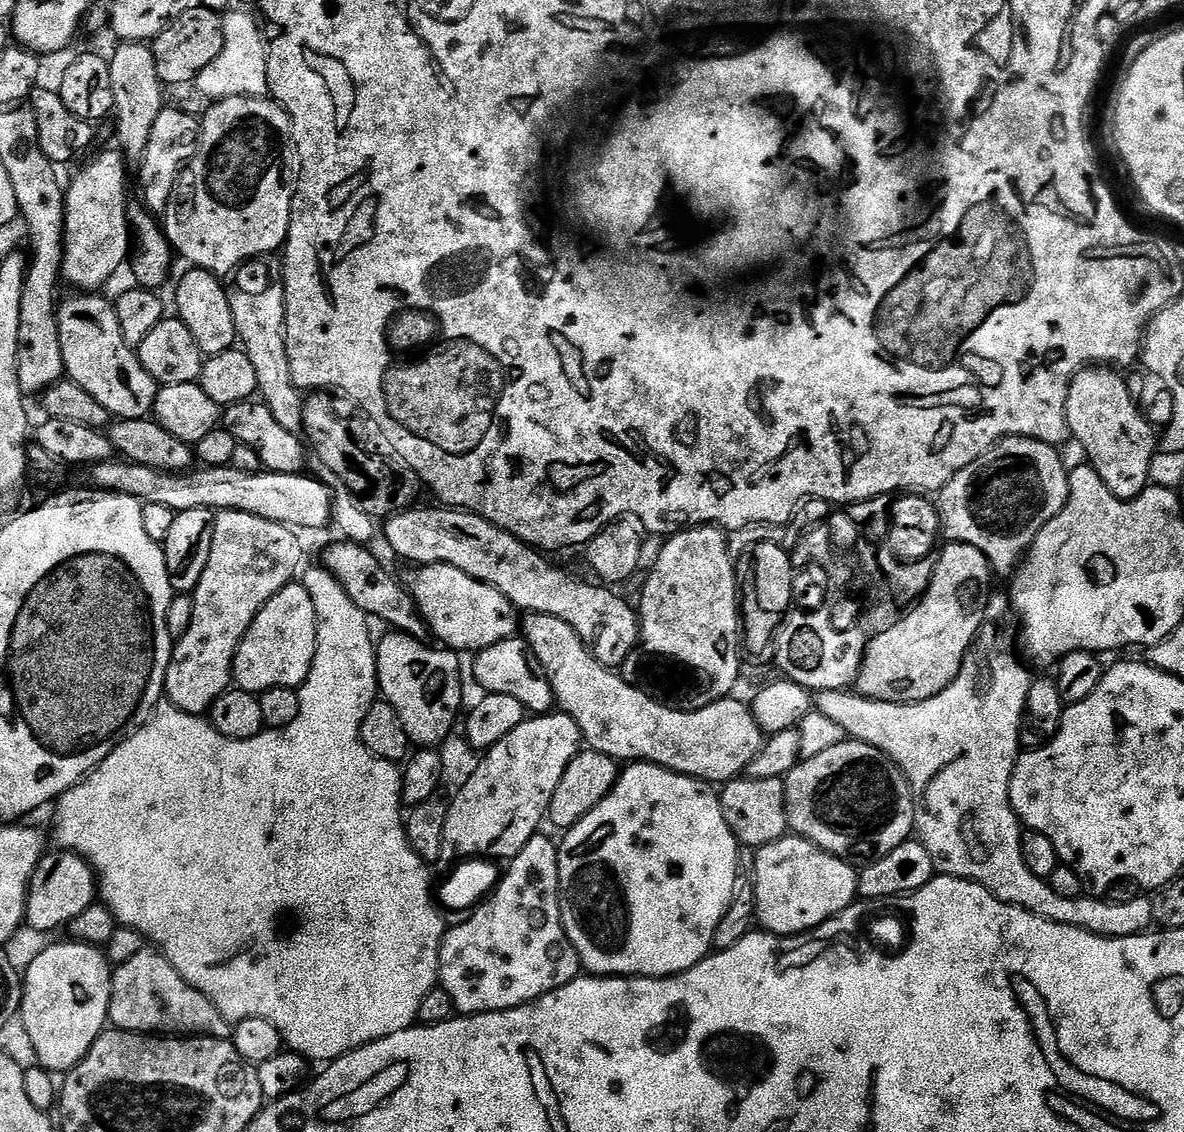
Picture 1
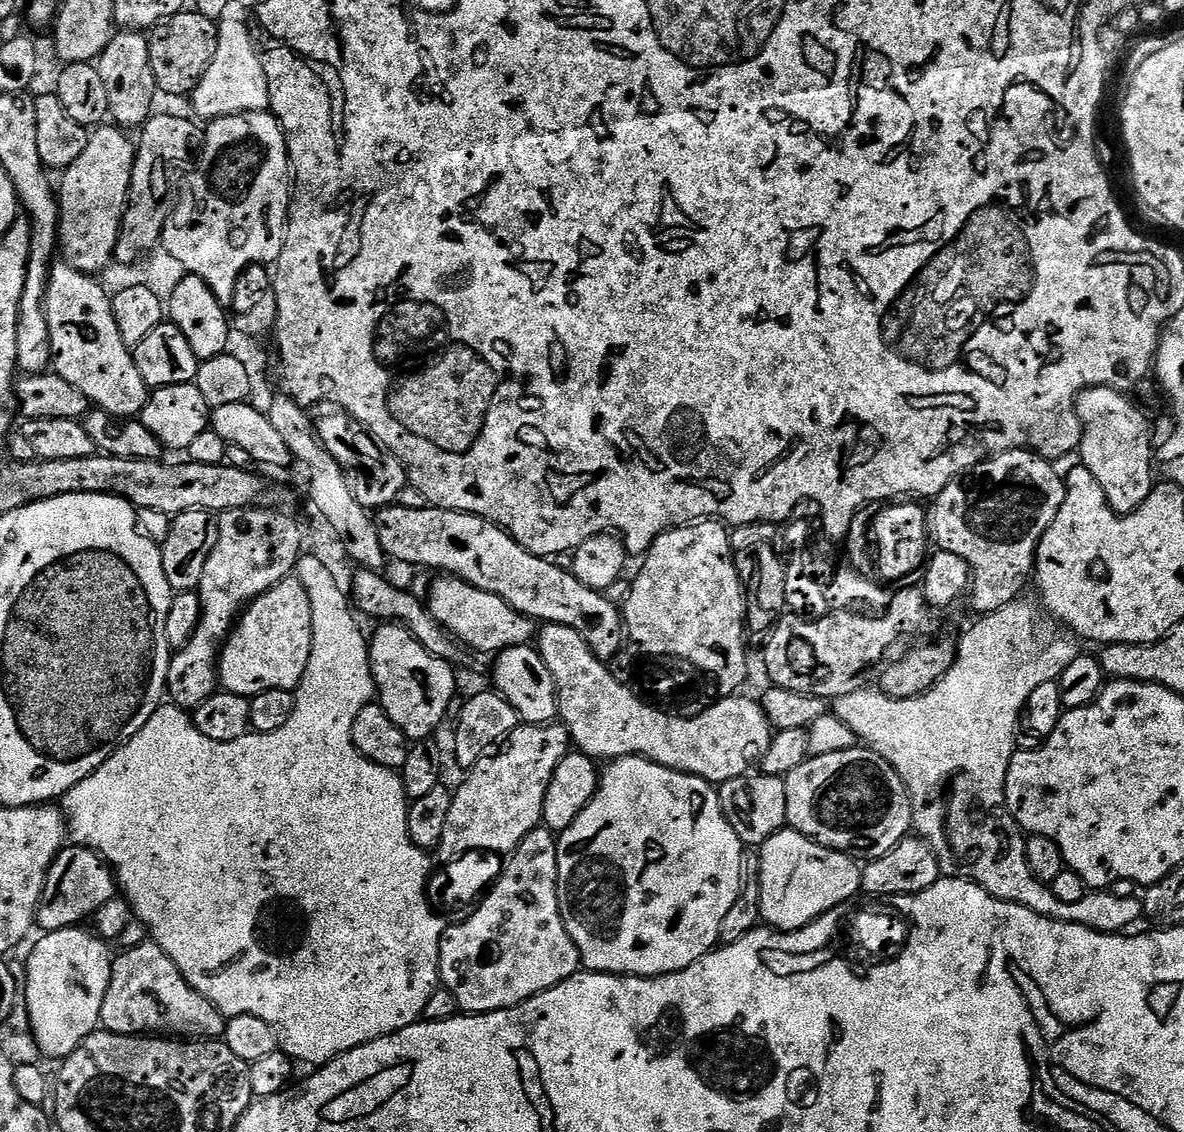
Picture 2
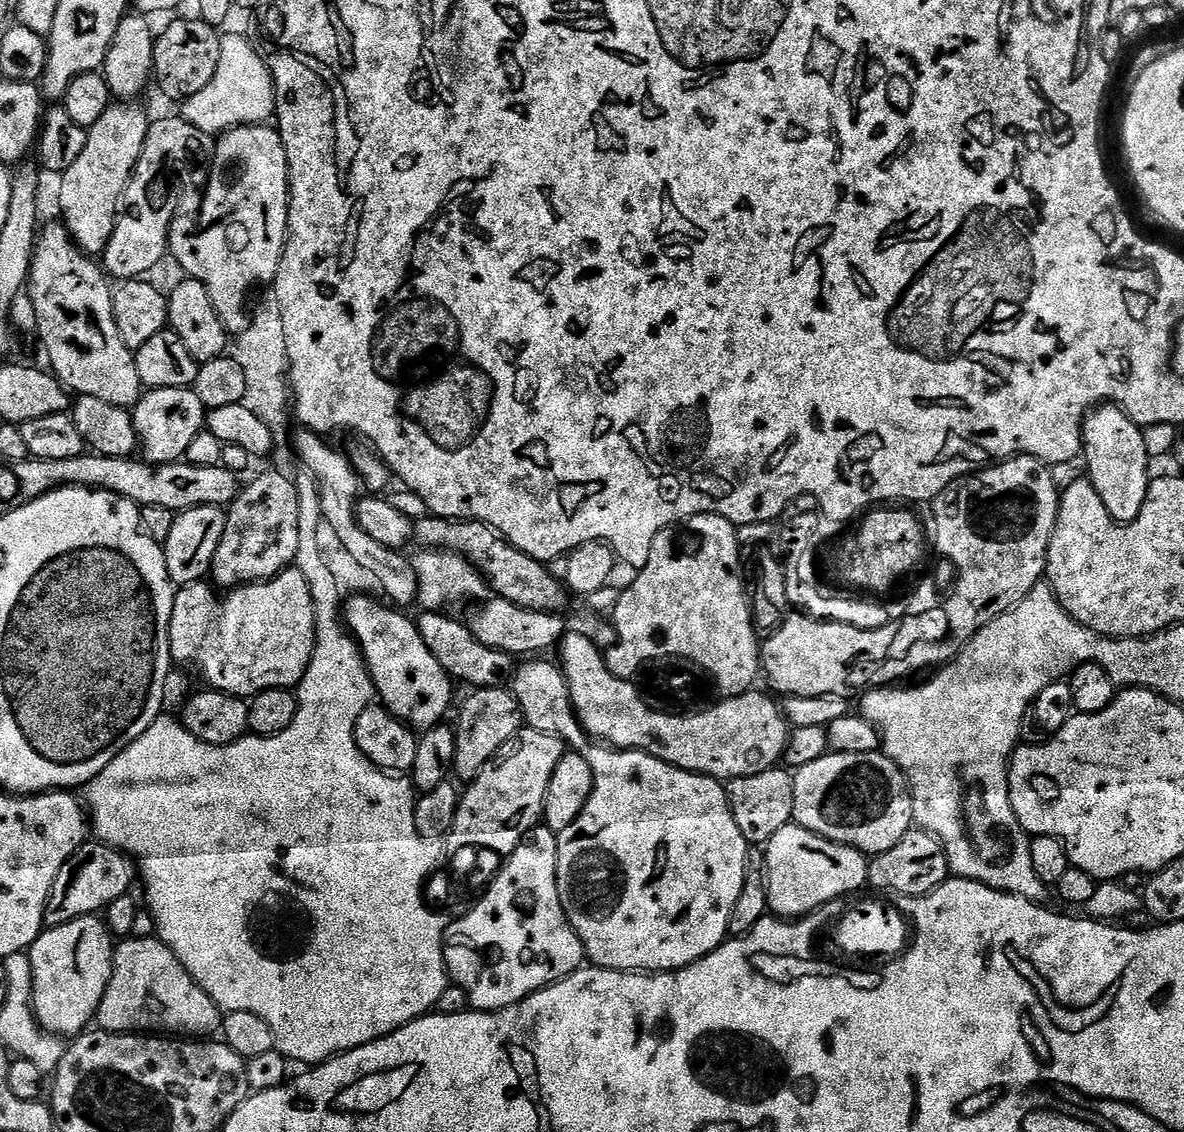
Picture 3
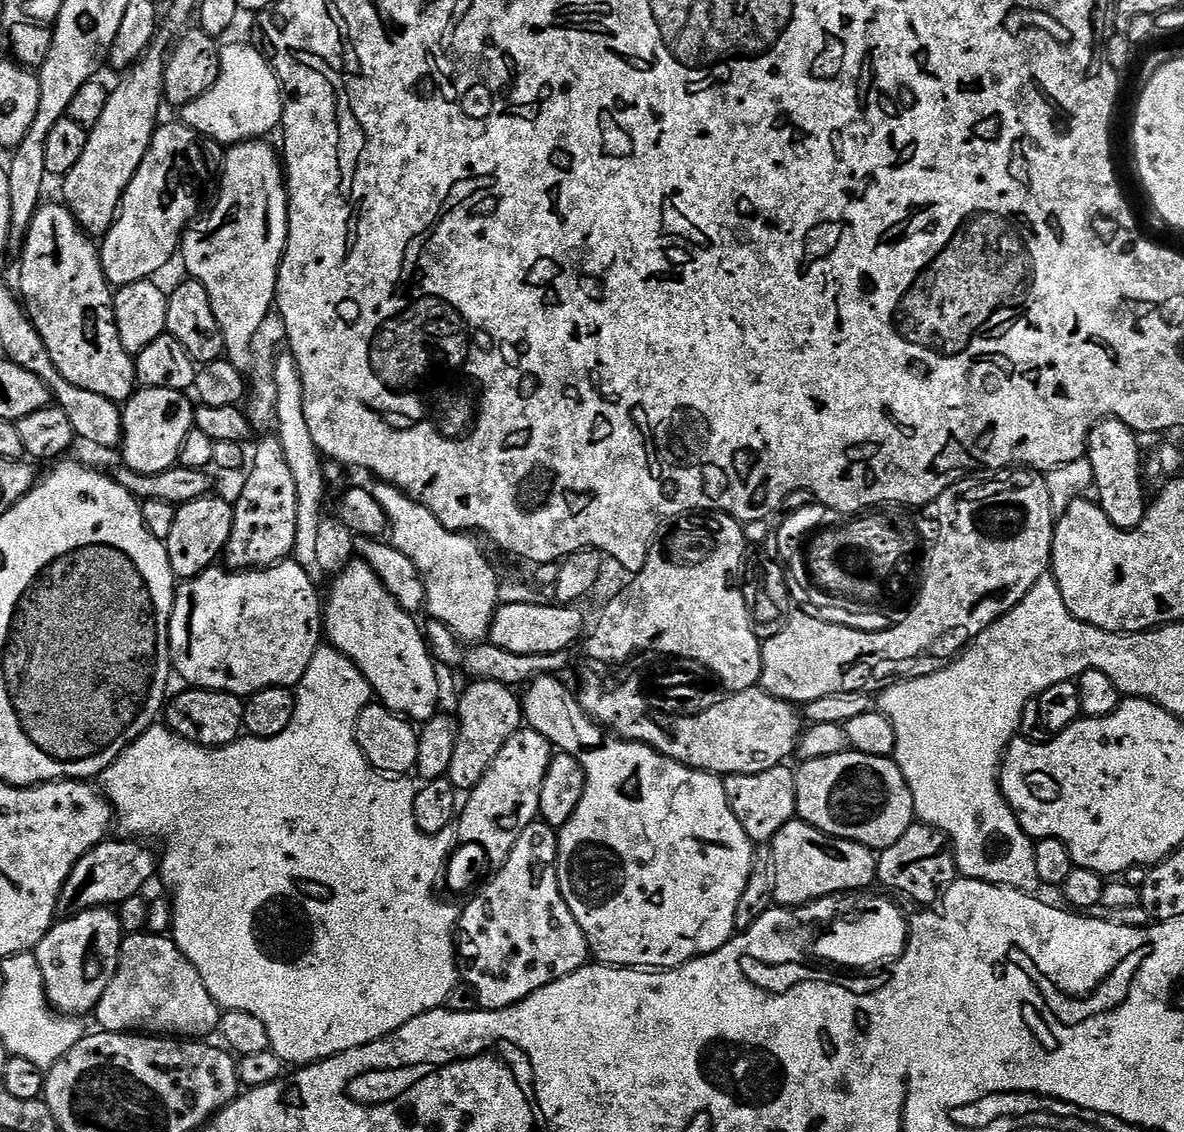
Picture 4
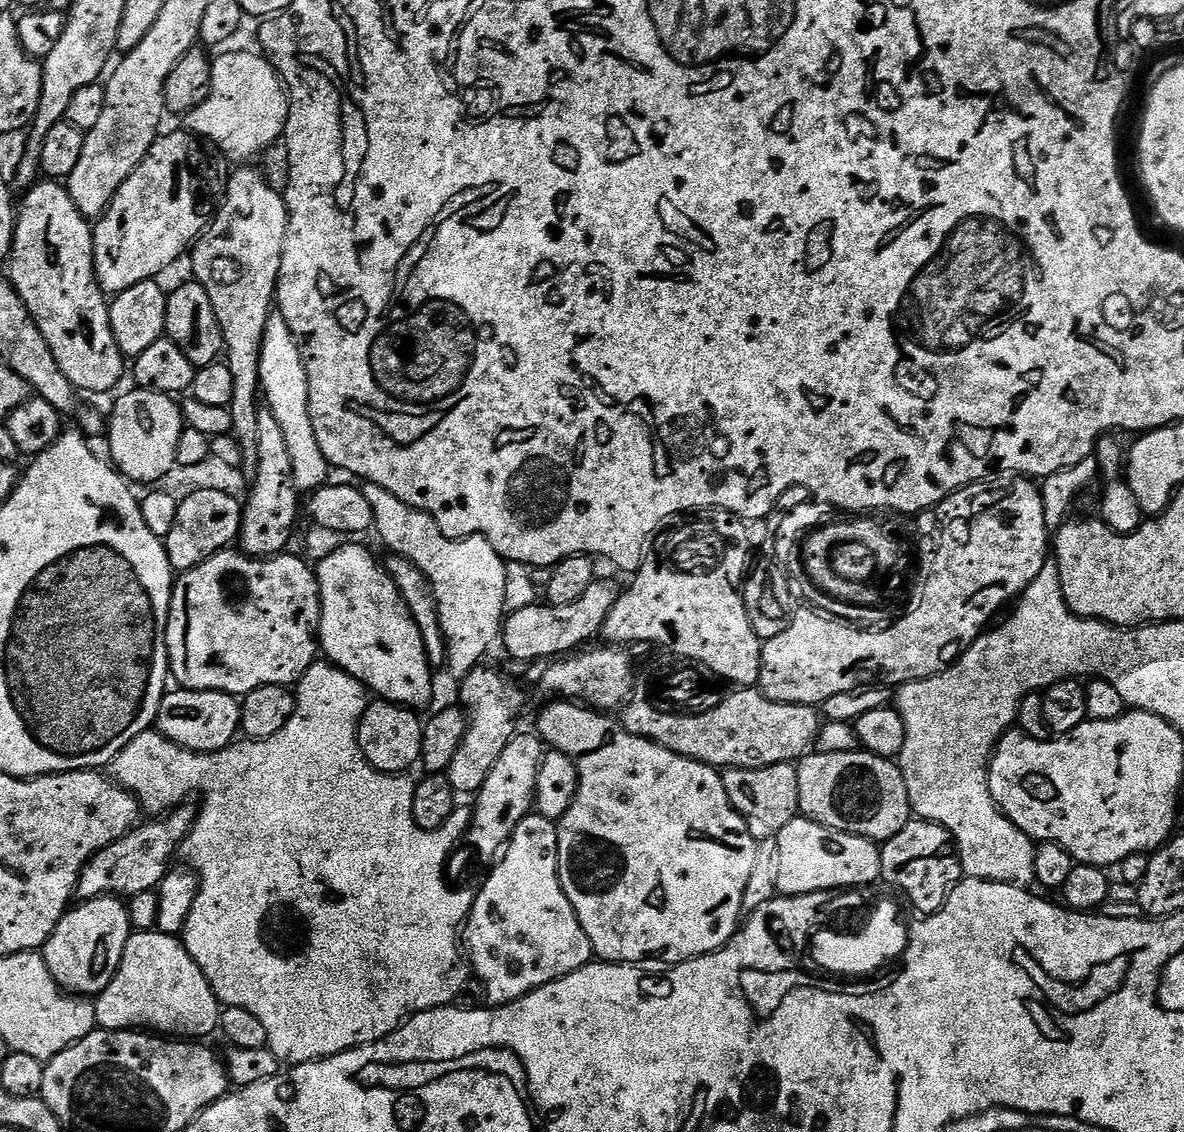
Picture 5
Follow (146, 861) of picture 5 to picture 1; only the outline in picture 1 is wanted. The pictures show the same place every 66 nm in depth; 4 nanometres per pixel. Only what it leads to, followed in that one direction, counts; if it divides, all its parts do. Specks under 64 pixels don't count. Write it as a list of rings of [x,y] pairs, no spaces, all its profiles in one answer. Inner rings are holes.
[[[52,850],[40,859],[28,883],[24,919],[27,927],[36,932],[52,932],[55,928],[63,929],[97,900],[98,881],[91,864],[77,852]]]

